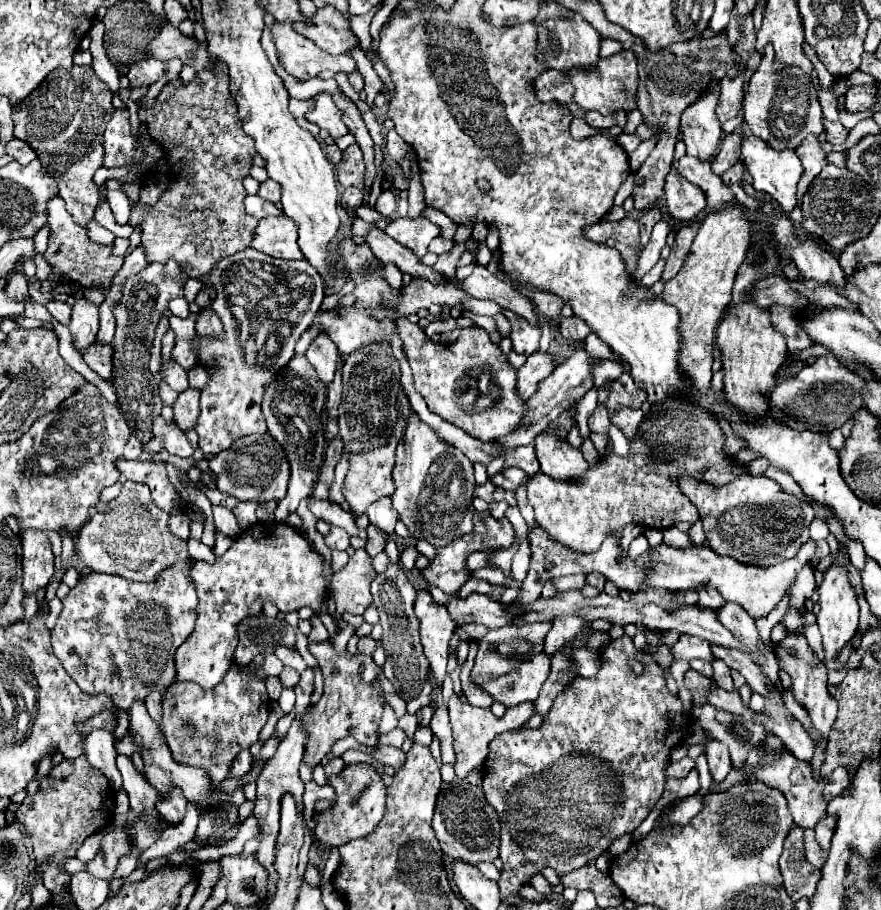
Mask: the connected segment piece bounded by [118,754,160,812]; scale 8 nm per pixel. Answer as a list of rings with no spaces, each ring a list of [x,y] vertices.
[[[118,756],[118,770],[124,780],[124,790],[130,796],[130,808],[134,812],[156,812],[156,800],[160,792],[146,780],[142,772],[134,768],[128,756]]]

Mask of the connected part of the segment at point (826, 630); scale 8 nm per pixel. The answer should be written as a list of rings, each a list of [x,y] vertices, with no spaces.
[[[840,544],[838,550],[838,562],[832,564],[826,572],[824,572],[824,580],[820,584],[820,612],[818,612],[818,628],[822,632],[822,642],[824,642],[824,652],[826,656],[834,656],[840,652],[840,648],[854,636],[856,628],[858,628],[858,596],[856,590],[852,588],[850,580],[848,580],[848,570],[846,570],[846,562],[850,562],[848,556],[848,548],[844,544]]]

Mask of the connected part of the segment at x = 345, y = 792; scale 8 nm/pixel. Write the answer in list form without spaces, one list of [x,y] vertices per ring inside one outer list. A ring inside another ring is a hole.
[[[346,764],[342,772],[328,776],[328,786],[336,790],[334,806],[312,816],[314,838],[320,844],[320,852],[328,852],[330,848],[372,834],[376,824],[384,818],[386,806],[386,786],[382,782],[382,776],[370,764]]]

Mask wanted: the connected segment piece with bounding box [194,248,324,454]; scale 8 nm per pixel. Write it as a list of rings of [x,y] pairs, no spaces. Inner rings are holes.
[[[246,248],[216,264],[212,276],[202,278],[202,282],[204,286],[216,288],[212,310],[220,316],[226,330],[224,338],[196,336],[194,340],[200,364],[218,364],[218,370],[208,370],[212,380],[202,388],[200,416],[196,422],[198,446],[204,454],[216,454],[230,448],[242,436],[266,432],[266,420],[260,410],[264,386],[294,356],[296,340],[312,324],[312,316],[324,300],[324,280],[308,260],[280,260]],[[250,328],[254,328],[256,334],[266,334],[266,340],[276,338],[280,354],[266,356],[262,364],[248,364],[244,344]]]

